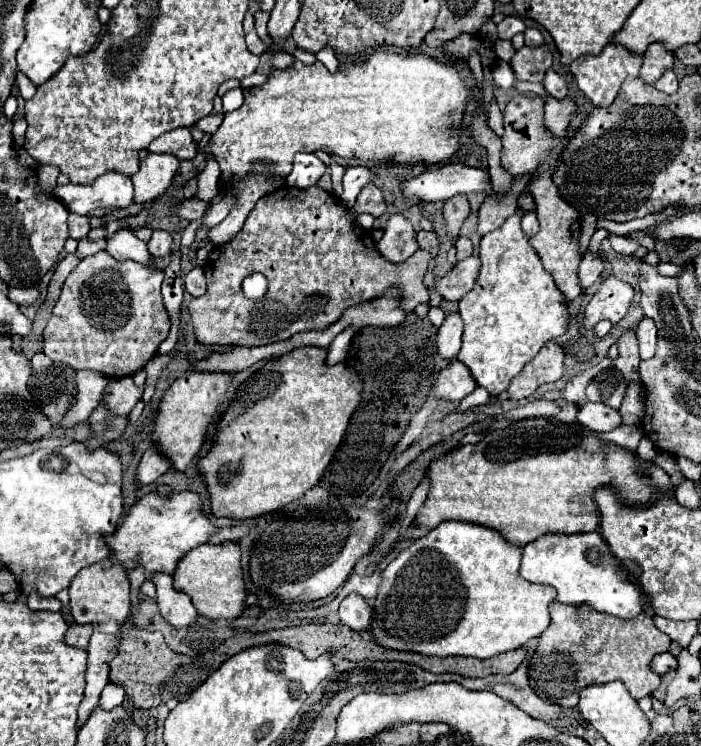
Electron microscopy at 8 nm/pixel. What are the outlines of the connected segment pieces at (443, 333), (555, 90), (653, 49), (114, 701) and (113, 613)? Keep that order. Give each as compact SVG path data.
M448 312L436 338L440 356L446 360L454 360L460 350L460 338L462 338L462 318L458 312Z
M552 68L546 72L546 78L544 78L544 82L542 82L542 84L544 84L546 92L548 92L550 96L558 98L558 100L566 98L566 94L568 94L568 88L566 88L564 78L562 78L560 74L556 74Z
M650 44L648 50L644 52L644 60L642 60L642 68L640 68L640 76L642 82L646 84L654 84L666 70L672 70L674 64L674 54L668 52L662 44Z
M109 681L102 691L99 706L105 710L112 710L122 704L125 700L124 690L117 684Z
M112 558L82 568L70 582L70 608L78 624L92 624L98 632L116 632L116 628L130 614L130 582L128 574Z

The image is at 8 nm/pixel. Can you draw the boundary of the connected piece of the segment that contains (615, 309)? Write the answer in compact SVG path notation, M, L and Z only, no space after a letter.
M608 276L598 292L590 298L586 310L584 310L584 322L582 328L584 330L592 330L600 320L610 320L612 324L616 324L630 308L634 298L634 290L630 284Z

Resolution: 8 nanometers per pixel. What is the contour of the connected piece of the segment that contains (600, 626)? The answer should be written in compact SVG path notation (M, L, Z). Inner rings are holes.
M552 602L550 618L552 622L542 632L528 666L530 686L540 698L574 708L578 704L578 692L590 684L620 680L632 696L648 696L660 686L660 676L654 674L648 664L654 654L668 652L672 640L654 626L650 616L638 614L638 618L622 620L590 610L590 606Z

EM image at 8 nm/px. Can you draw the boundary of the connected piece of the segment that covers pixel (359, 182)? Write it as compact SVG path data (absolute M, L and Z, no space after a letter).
M348 166L346 174L344 174L344 180L342 180L342 184L344 184L344 192L340 196L342 204L352 208L358 194L362 192L362 188L372 184L374 180L378 180L378 174L374 170L364 168L364 166Z

